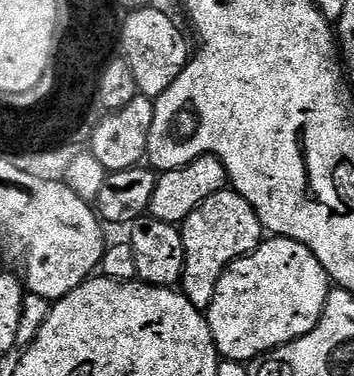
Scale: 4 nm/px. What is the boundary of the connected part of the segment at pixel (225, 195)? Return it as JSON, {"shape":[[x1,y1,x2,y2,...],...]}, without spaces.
{"shape":[[227,189,208,197,180,225,184,241,184,269,180,280,182,294,192,301,192,305,203,313,209,312,216,285,226,267,239,255,255,251,263,242,264,228,256,217,252,205,244,201,238,192]]}

